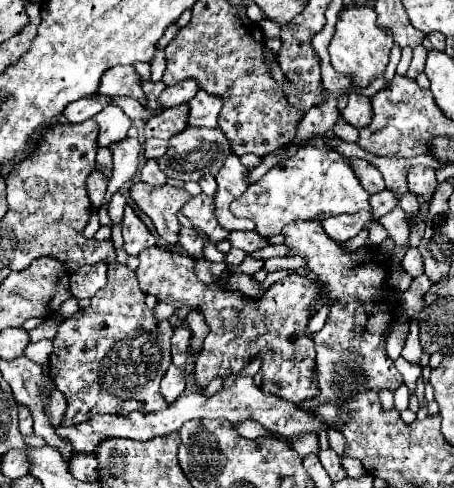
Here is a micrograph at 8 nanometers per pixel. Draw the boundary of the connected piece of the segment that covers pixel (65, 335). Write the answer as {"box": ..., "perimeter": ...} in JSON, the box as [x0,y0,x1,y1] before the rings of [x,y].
{"box":[49,263,173,425],"perimeter":[[[109,263],[107,285],[95,293],[91,305],[83,311],[73,313],[63,319],[57,327],[53,339],[53,353],[49,357],[49,377],[55,387],[67,397],[67,411],[63,415],[63,425],[77,425],[89,421],[99,413],[129,413],[129,411],[161,411],[167,407],[159,383],[163,373],[171,365],[169,339],[173,325],[169,321],[157,319],[153,309],[145,305],[145,293],[135,281],[135,273],[123,263]]]}

